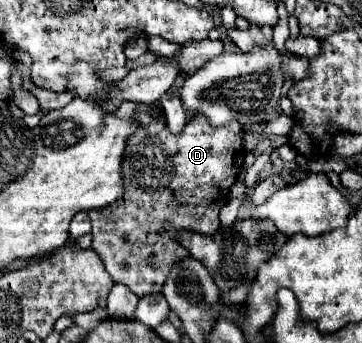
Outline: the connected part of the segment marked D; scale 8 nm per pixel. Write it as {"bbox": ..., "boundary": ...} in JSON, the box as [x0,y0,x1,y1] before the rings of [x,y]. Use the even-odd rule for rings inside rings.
{"bbox":[89,105,243,297],"boundary":[[[137,105],[137,113],[133,117],[139,127],[137,131],[127,139],[127,147],[123,151],[123,163],[121,173],[125,179],[125,193],[115,203],[107,205],[105,209],[93,209],[89,211],[89,217],[93,221],[93,249],[101,255],[105,269],[109,271],[113,283],[127,285],[137,297],[149,295],[149,293],[161,293],[163,281],[173,267],[173,263],[189,257],[189,251],[177,245],[163,229],[163,221],[171,221],[177,227],[201,231],[203,235],[215,233],[219,223],[219,211],[229,199],[229,187],[237,181],[241,167],[243,167],[243,127],[237,121],[229,121],[223,127],[211,127],[209,119],[203,113],[193,115],[185,129],[179,135],[173,135],[167,129],[167,121],[163,115],[153,117],[149,113],[149,107]]]}

